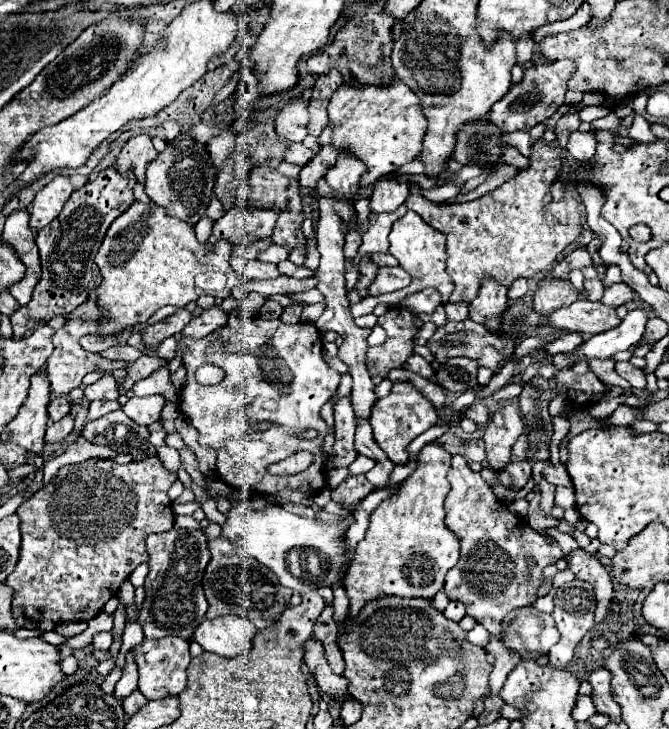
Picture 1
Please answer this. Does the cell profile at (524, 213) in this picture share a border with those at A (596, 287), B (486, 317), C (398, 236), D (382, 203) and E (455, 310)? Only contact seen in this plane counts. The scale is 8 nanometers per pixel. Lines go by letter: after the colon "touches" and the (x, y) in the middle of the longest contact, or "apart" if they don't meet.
A: apart
B: touches (485, 278)
C: touches (444, 250)
D: touches (408, 193)
E: touches (458, 302)

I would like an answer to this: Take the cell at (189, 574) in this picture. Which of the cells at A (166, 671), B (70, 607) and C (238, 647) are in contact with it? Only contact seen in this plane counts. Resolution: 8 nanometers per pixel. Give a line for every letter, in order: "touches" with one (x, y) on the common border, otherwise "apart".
A: touches (168, 635)
B: touches (146, 538)
C: touches (196, 628)

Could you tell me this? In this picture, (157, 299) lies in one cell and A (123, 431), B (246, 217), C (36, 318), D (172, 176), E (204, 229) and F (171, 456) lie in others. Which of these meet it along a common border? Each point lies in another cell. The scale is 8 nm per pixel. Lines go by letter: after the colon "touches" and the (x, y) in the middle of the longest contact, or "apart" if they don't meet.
A: apart
B: touches (219, 239)
C: touches (100, 246)
D: touches (172, 215)
E: touches (197, 237)
F: apart

